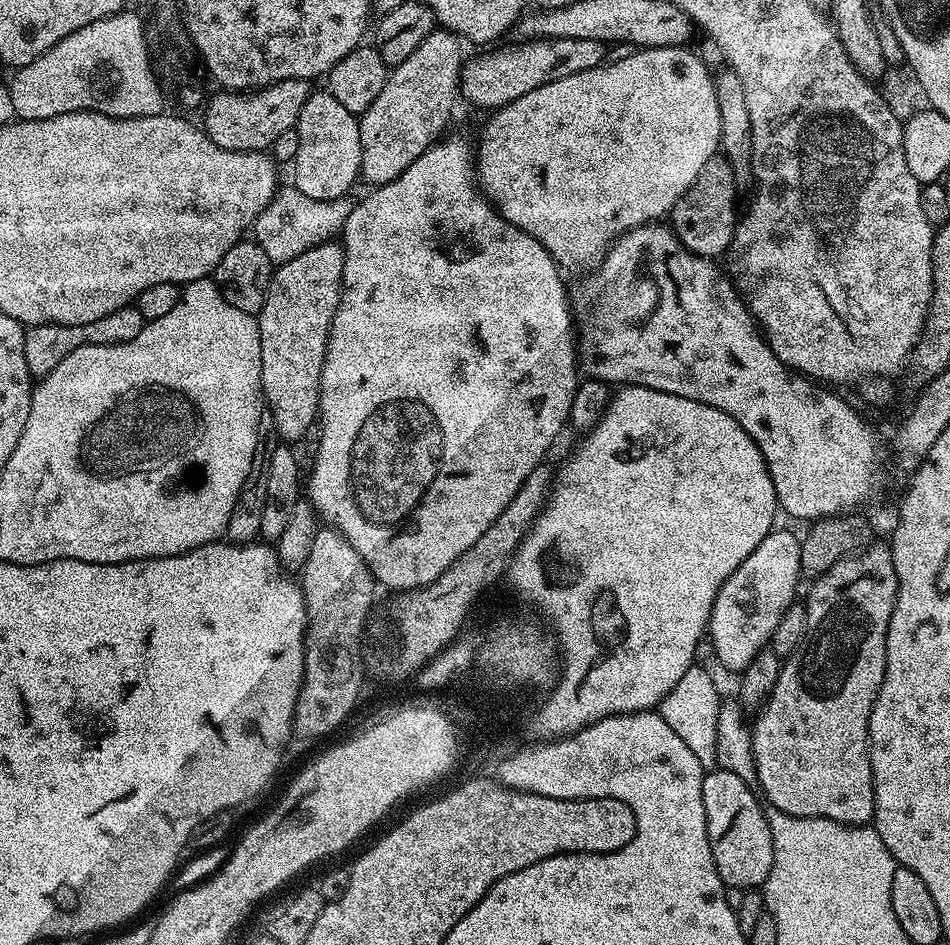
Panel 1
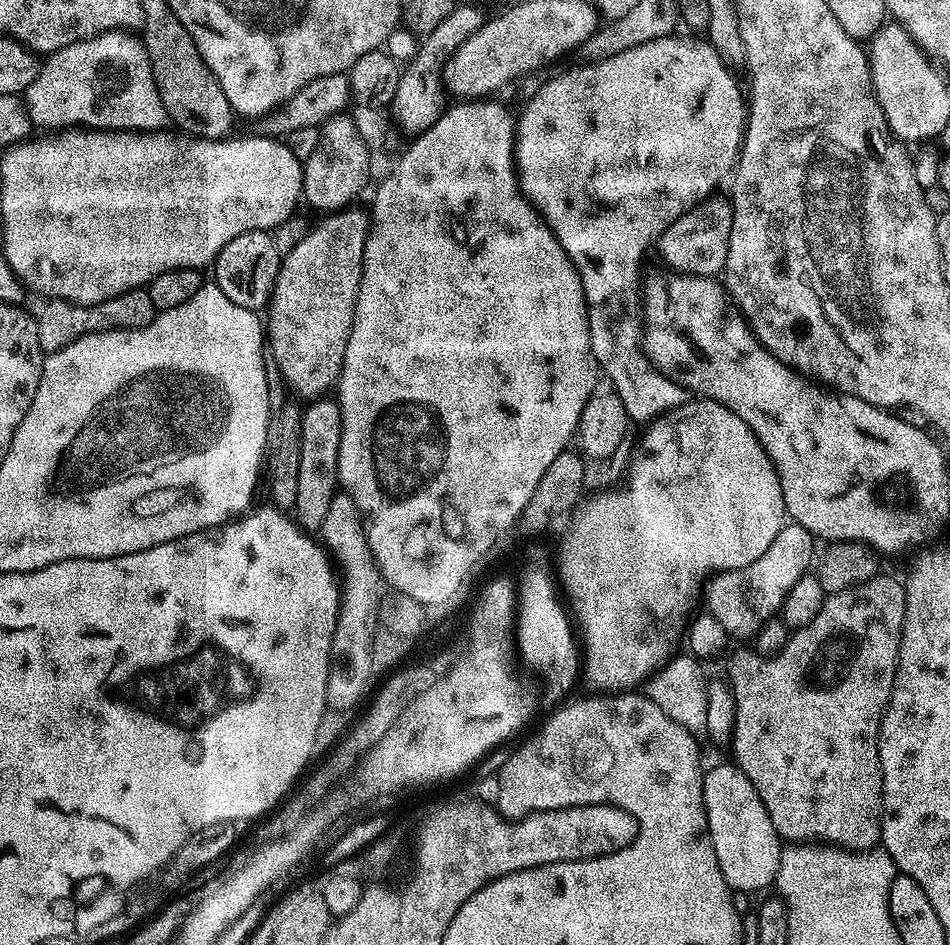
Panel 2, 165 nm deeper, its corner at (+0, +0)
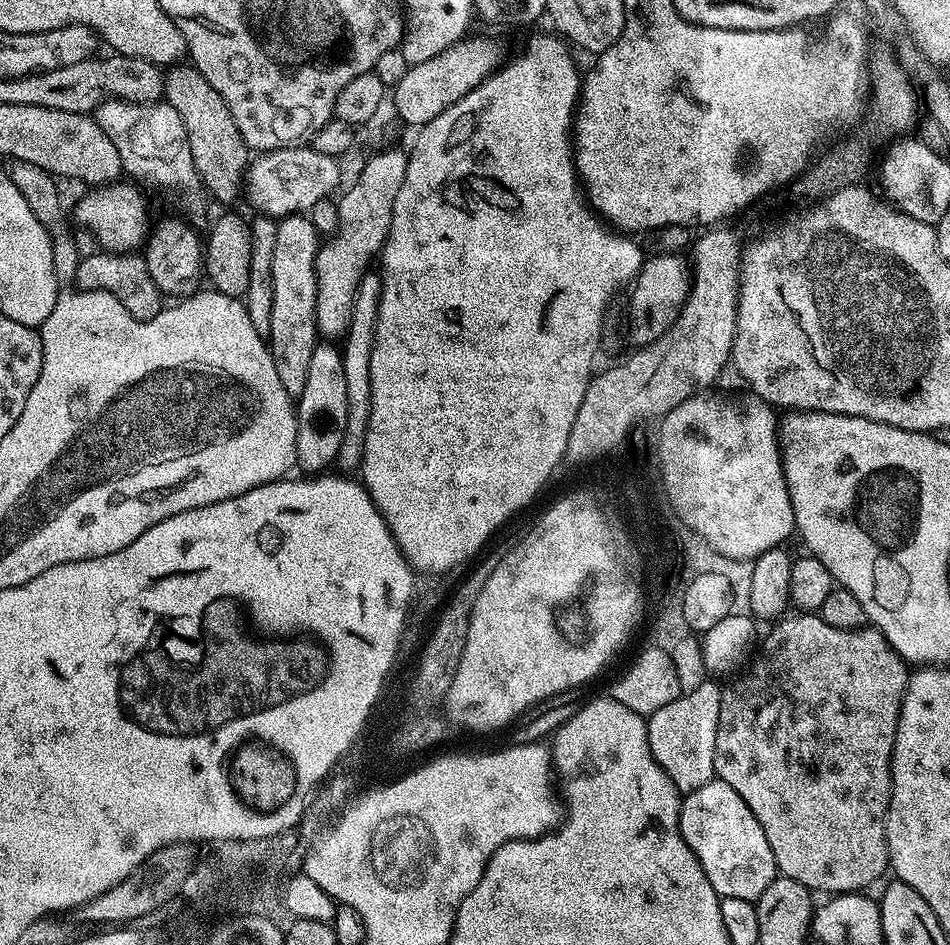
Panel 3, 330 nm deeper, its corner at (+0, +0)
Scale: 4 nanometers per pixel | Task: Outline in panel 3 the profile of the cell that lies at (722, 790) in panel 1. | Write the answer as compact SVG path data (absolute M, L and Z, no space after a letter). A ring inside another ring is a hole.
M712 779L681 799L680 833L719 896L755 902L778 875L774 850L770 850L770 842L766 842L758 818L754 818L750 806L742 802L742 794L724 780Z

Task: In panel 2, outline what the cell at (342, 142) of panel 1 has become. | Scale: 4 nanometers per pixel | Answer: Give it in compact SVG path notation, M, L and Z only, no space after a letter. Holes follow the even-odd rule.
M341 114L323 125L320 146L304 162L303 201L322 214L349 207L366 186L370 176L371 149L364 143L351 117Z

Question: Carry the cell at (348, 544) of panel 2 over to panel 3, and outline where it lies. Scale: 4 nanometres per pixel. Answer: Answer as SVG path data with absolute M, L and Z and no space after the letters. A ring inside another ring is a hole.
M370 270L362 278L354 296L354 310L350 326L342 340L342 355L346 370L346 430L342 434L342 446L338 446L335 467L344 474L356 474L364 457L364 431L370 422L370 350L376 329L376 314L380 301L380 277Z

